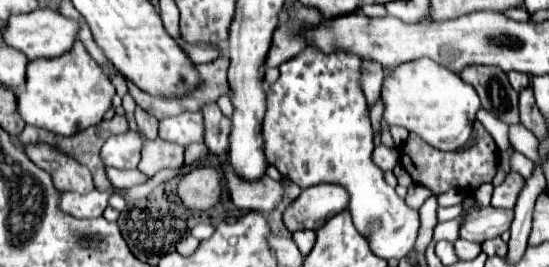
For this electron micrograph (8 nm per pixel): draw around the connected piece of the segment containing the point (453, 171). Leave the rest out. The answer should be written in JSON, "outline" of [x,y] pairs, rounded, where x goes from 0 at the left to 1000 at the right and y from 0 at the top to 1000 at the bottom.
{"outline":[[[872,453],[865,461],[858,543],[851,543],[840,566],[821,566],[821,573],[789,558],[767,513],[760,513],[756,498],[745,498],[745,521],[730,551],[730,618],[760,693],[785,708],[789,730],[803,730],[818,708],[840,708],[840,715],[858,723],[872,708],[872,693],[898,678],[905,648],[905,543]]]}

